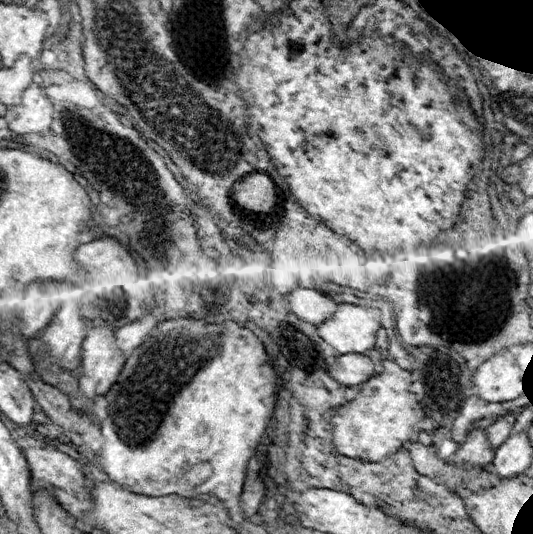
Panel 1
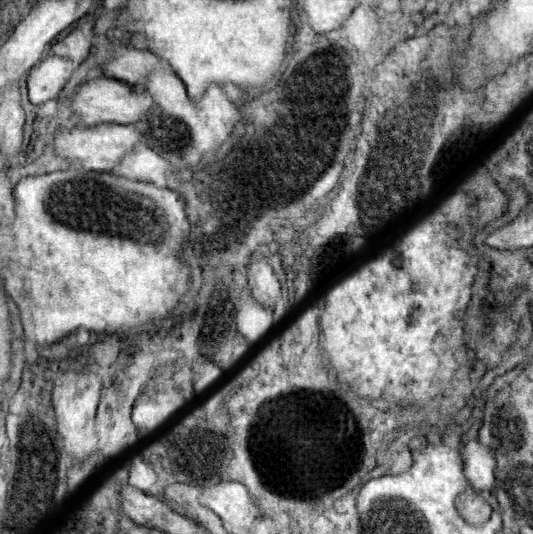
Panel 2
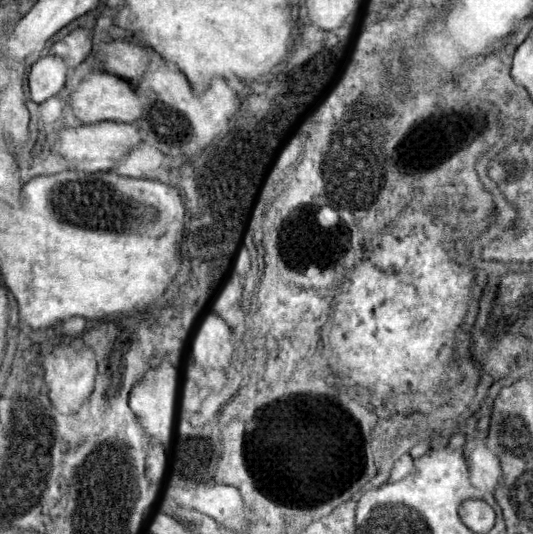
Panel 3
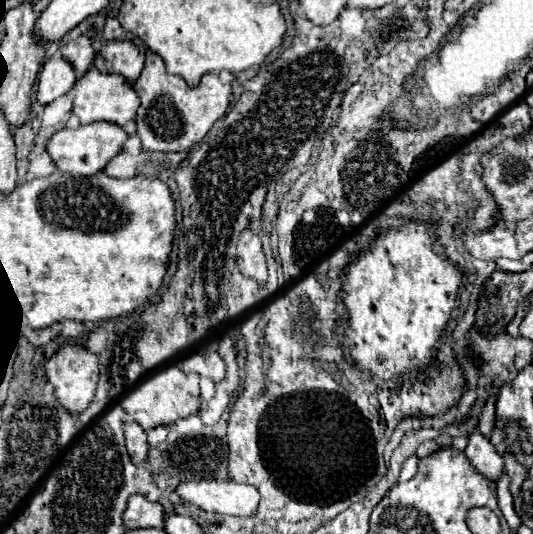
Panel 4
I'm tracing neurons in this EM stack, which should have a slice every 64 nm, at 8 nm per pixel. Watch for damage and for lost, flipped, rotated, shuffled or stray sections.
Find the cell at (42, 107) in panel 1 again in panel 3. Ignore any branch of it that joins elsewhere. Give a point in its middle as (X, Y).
(329, 9)

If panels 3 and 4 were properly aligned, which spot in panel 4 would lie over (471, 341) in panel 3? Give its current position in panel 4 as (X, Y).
(469, 341)

